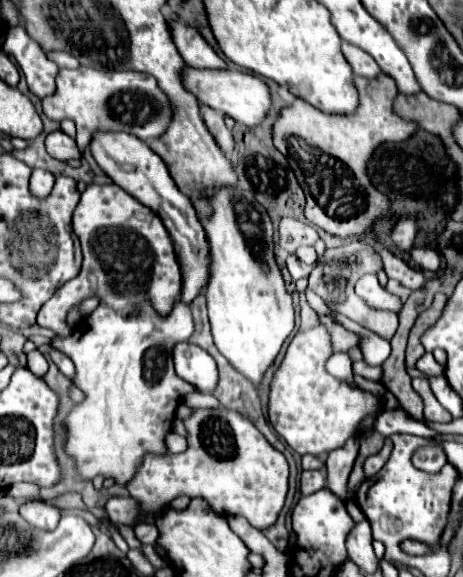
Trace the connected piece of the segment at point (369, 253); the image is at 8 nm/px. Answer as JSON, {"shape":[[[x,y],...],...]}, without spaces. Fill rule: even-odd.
{"shape":[[[346,242],[344,246],[338,248],[326,248],[324,256],[316,262],[314,270],[310,272],[308,278],[308,288],[312,292],[316,292],[330,308],[338,310],[340,314],[348,316],[350,320],[358,322],[360,326],[376,332],[378,336],[382,336],[384,340],[390,340],[398,328],[398,316],[387,310],[374,310],[370,308],[354,293],[354,284],[358,278],[362,278],[364,274],[378,274],[382,270],[382,258],[380,254],[368,244],[368,242]]]}

